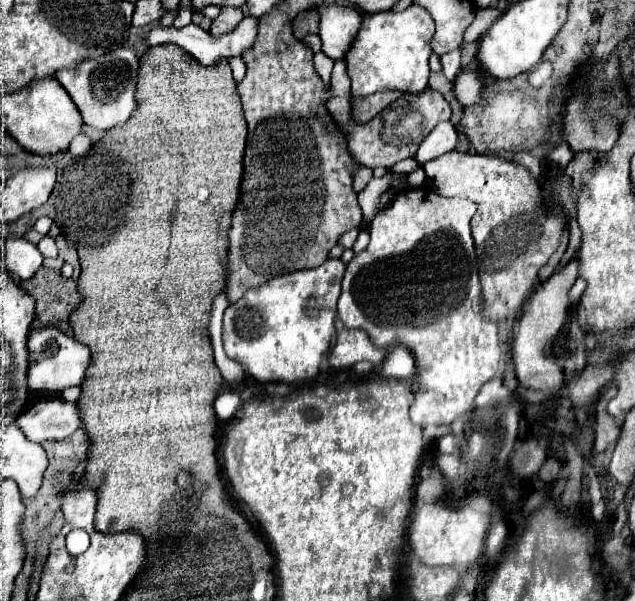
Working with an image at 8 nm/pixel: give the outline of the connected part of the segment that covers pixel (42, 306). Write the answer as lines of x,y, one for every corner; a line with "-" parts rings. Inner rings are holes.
39,268
33,278
23,280
19,286
35,298
35,320
41,326
55,324
59,330
73,336
69,316
81,304
75,280
63,278
59,270

